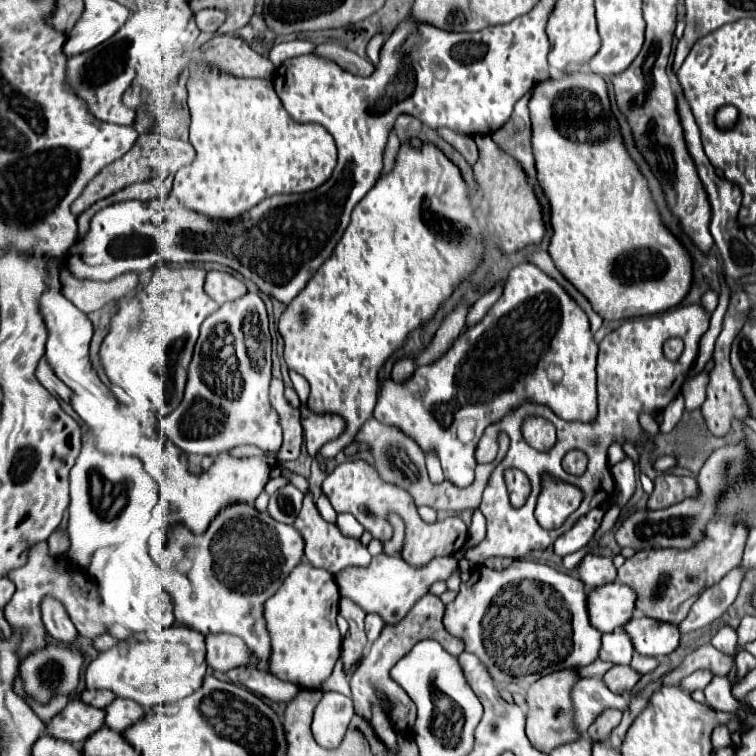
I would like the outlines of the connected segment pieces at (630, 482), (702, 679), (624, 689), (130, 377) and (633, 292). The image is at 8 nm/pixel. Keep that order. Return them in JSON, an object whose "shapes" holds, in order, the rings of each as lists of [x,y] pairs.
{"shapes":[[[[625,457],[621,463],[613,465],[611,467],[611,473],[613,473],[613,479],[615,483],[621,487],[621,495],[619,495],[619,507],[623,507],[629,497],[633,495],[635,491],[635,471],[633,471],[633,459],[631,457]]],[[[697,669],[691,675],[683,677],[679,681],[679,687],[687,693],[693,693],[695,689],[705,689],[705,685],[711,681],[711,677],[713,677],[713,673],[709,669]]],[[[613,665],[603,675],[603,683],[617,695],[629,693],[635,687],[637,681],[639,681],[639,673],[633,671],[631,667],[625,667],[625,665]]],[[[157,267],[149,285],[145,285],[133,299],[123,303],[119,311],[111,317],[109,333],[103,337],[99,347],[99,361],[109,381],[123,387],[129,395],[133,395],[135,401],[145,405],[147,411],[153,411],[157,419],[165,417],[181,403],[187,383],[187,367],[191,363],[193,347],[199,337],[199,325],[219,307],[203,291],[205,275],[207,271],[201,267],[183,267],[183,269]]],[[[565,71],[559,79],[549,77],[533,85],[527,107],[531,113],[531,149],[537,183],[551,209],[549,223],[553,235],[547,251],[555,267],[587,297],[605,321],[655,315],[679,305],[691,287],[691,259],[663,227],[647,181],[623,147],[603,77],[585,71]]]]}

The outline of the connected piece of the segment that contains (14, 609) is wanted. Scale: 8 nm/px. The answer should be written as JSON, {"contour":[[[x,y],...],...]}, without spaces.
{"contour":[[[45,543],[31,545],[27,551],[27,563],[19,569],[9,571],[5,577],[15,583],[13,599],[3,607],[3,615],[9,621],[11,629],[21,633],[21,643],[17,647],[19,663],[27,655],[31,655],[31,653],[35,653],[47,645],[45,627],[41,623],[41,601],[45,597],[53,597],[53,599],[63,603],[69,619],[73,621],[73,625],[77,629],[77,633],[83,637],[95,639],[97,635],[101,635],[107,629],[107,625],[113,623],[111,615],[107,613],[107,607],[103,605],[103,599],[101,599],[101,593],[99,593],[99,587],[97,587],[97,581],[93,579],[93,575],[87,569],[79,569],[73,563],[67,563],[67,567],[61,567],[55,561],[55,557],[51,557],[47,553]]]}

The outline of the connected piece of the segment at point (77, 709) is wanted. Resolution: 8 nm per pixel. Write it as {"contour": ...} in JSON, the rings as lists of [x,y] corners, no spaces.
{"contour":[[[73,699],[47,723],[45,733],[61,741],[81,745],[89,735],[103,727],[103,719],[103,709],[95,709],[81,703],[79,699]]]}

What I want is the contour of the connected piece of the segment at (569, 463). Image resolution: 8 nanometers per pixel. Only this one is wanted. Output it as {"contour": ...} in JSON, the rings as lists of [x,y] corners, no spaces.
{"contour":[[[573,449],[563,457],[563,469],[567,473],[583,473],[585,467],[587,467],[587,455],[579,449]]]}

